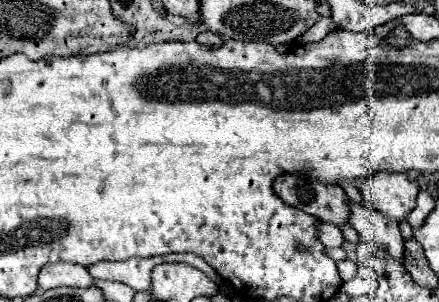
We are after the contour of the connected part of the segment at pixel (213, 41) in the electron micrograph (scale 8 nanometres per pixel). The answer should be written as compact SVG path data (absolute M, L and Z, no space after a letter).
M204 30L204 32L200 32L200 34L196 36L196 42L198 42L198 44L204 44L204 46L220 46L220 44L224 42L224 38L222 38L220 34L216 34L216 32Z

